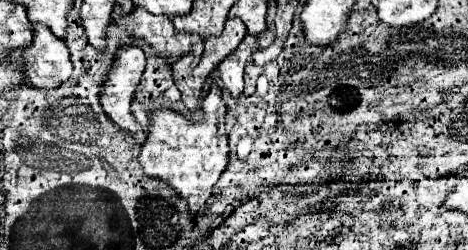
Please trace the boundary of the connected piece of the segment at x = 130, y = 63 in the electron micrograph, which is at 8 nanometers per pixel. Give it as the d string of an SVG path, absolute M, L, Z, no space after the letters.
M125 45L115 51L113 61L115 67L111 67L103 79L99 103L115 125L135 135L143 127L135 121L129 107L145 69L145 53L137 45Z

